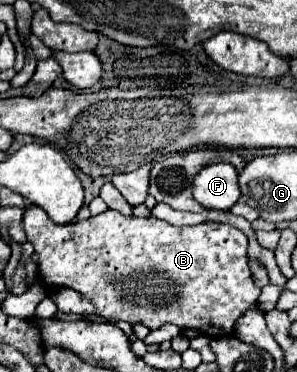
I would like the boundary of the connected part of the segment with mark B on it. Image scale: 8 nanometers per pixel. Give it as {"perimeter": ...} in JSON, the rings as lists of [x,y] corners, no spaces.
{"perimeter":[[[26,206],[24,230],[28,242],[32,242],[40,256],[38,274],[48,286],[74,288],[84,294],[96,306],[96,314],[116,322],[126,320],[130,324],[146,324],[150,330],[162,324],[176,324],[178,328],[196,328],[210,338],[228,336],[234,330],[236,320],[256,306],[260,288],[254,284],[246,260],[248,238],[230,224],[202,222],[196,226],[172,226],[154,216],[126,218],[116,210],[106,210],[88,220],[72,224],[54,224],[40,206]]]}

